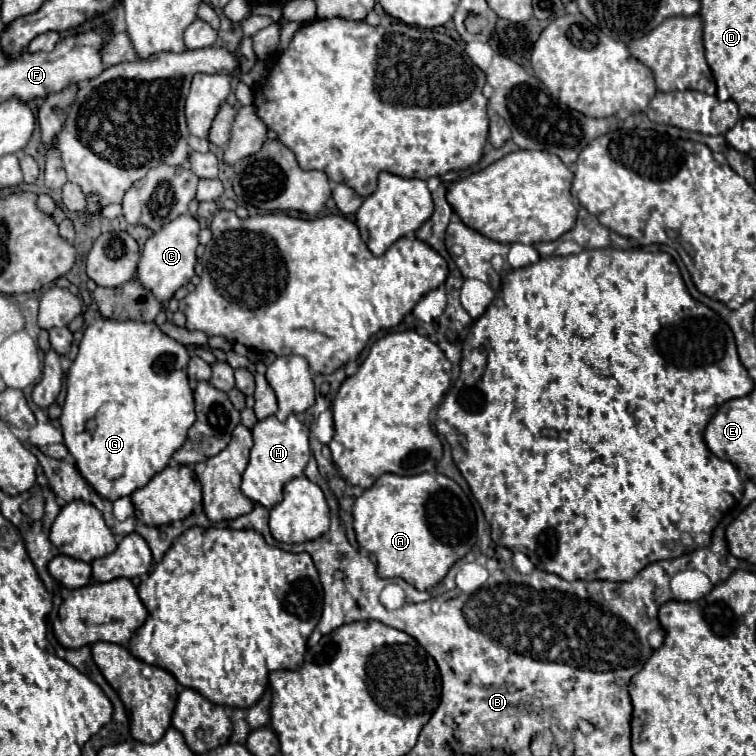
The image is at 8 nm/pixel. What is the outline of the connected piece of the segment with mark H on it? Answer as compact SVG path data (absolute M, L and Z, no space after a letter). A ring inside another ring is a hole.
M275 415L259 421L253 429L253 441L255 445L251 447L251 457L249 457L249 465L243 473L243 481L241 481L241 491L255 503L271 509L273 505L277 505L283 499L283 485L289 479L295 479L297 475L303 473L309 457L311 457L311 449L309 449L309 429L295 417L289 415L285 423L281 423Z

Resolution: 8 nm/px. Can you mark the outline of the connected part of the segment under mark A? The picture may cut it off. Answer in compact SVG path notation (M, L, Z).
M393 473L381 475L371 489L365 489L353 505L353 527L357 543L377 559L377 575L383 579L399 577L419 591L435 587L455 561L465 557L475 545L475 513L463 489L441 473L421 473L401 477Z

